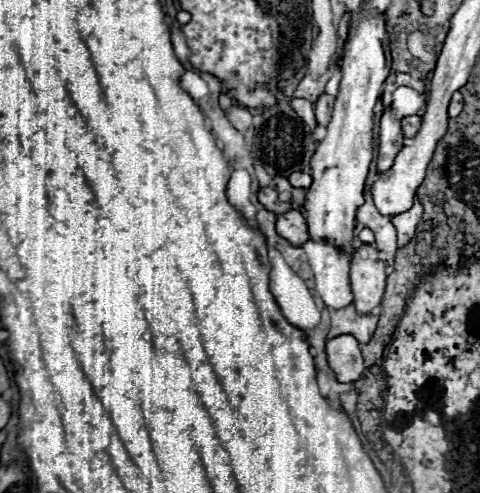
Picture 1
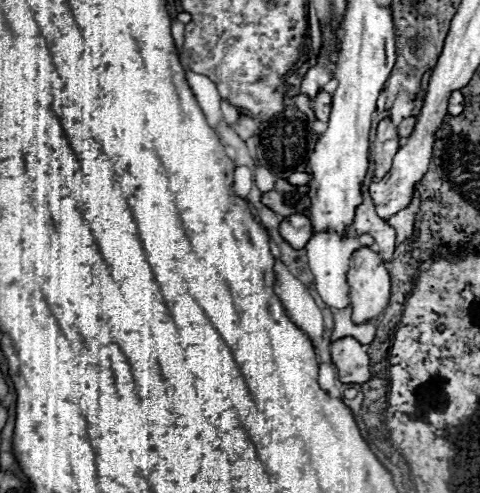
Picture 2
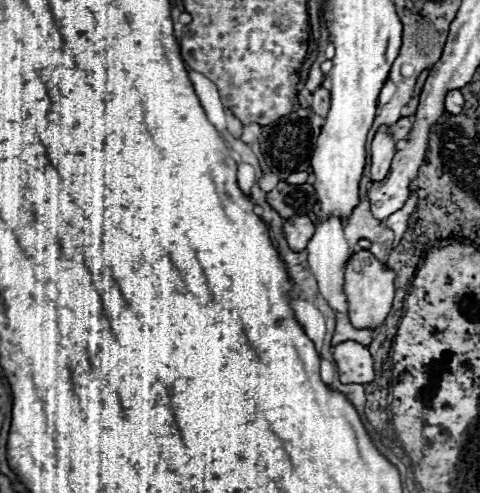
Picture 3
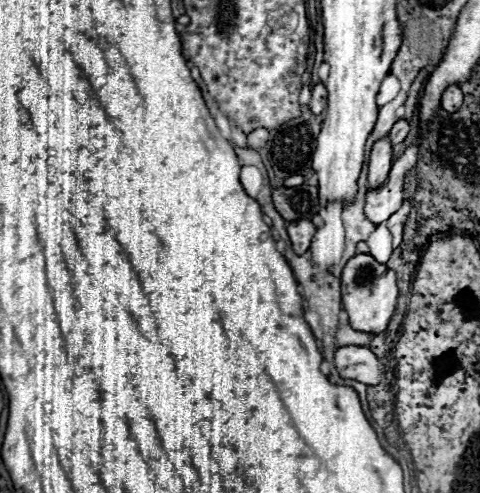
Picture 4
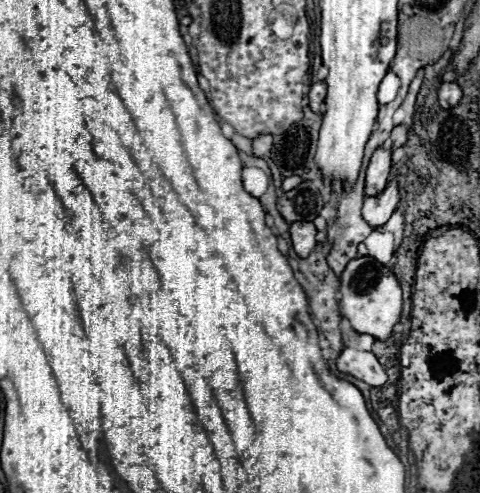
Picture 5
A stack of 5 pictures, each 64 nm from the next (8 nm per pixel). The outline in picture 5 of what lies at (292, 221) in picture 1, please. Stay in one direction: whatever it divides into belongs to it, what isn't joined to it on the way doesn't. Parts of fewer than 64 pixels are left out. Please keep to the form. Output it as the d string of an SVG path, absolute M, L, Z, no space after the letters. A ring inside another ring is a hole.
M294 222L290 226L292 246L300 258L308 258L316 248L316 226L312 222Z

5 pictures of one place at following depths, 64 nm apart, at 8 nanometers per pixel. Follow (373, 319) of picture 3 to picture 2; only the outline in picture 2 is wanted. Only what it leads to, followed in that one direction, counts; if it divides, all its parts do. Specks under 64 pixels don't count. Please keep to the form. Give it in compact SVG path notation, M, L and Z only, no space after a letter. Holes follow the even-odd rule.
M360 248L350 258L350 306L354 324L380 318L390 302L390 274L384 260L370 248Z

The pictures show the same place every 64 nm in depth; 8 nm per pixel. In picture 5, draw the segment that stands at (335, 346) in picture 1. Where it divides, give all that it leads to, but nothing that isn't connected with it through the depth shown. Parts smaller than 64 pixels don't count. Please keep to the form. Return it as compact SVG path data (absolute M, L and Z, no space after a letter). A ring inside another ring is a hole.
M344 348L342 354L338 356L336 364L338 364L340 372L352 374L354 378L358 378L370 386L384 386L388 382L384 368L380 366L378 358L372 352Z

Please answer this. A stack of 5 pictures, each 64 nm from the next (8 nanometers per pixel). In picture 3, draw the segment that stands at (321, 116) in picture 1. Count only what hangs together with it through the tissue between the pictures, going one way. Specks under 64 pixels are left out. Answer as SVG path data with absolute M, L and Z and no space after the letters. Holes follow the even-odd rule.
M318 86L312 96L314 96L314 100L312 100L312 106L310 106L310 108L312 108L318 116L326 116L326 114L328 114L328 108L330 108L330 92L328 92L326 88Z

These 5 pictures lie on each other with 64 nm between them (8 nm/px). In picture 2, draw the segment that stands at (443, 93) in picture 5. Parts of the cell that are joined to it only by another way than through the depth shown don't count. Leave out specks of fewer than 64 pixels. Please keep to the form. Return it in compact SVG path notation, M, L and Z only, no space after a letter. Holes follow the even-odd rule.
M456 90L456 92L452 92L450 94L450 100L448 100L448 114L450 116L458 116L460 112L462 112L462 102L464 102L464 98L462 98L462 94Z

